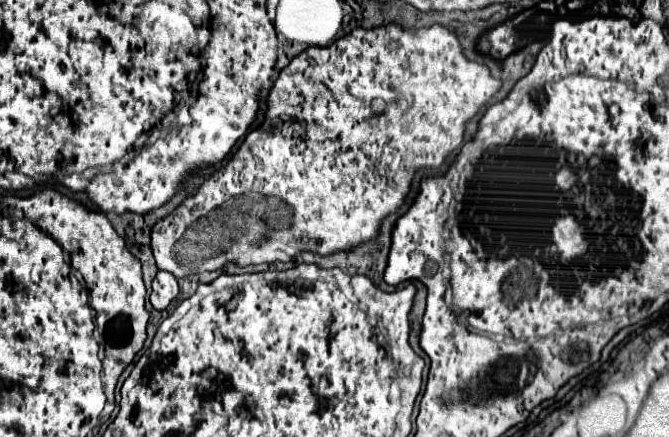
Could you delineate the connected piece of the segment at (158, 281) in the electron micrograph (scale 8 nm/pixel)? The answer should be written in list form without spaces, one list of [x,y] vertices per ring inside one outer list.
[[[159,271],[157,277],[153,279],[153,293],[149,299],[157,311],[163,311],[177,297],[177,293],[179,293],[177,279],[167,271]]]

